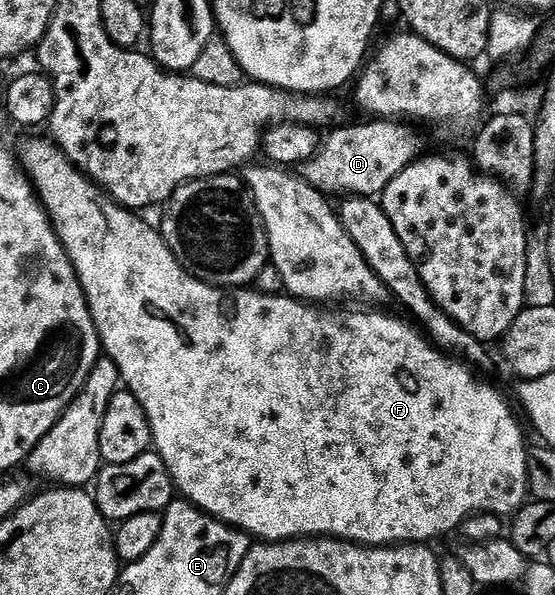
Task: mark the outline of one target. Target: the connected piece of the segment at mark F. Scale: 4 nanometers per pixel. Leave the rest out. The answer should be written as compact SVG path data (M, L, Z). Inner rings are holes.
M48 138L30 141L25 159L23 155L23 167L83 285L89 312L101 338L101 350L119 369L122 384L137 398L139 405L143 405L143 413L147 413L147 421L151 425L155 453L167 465L176 494L185 502L193 504L220 523L236 527L238 531L244 531L254 540L266 544L324 537L363 547L429 545L432 539L451 534L456 527L464 525L465 519L480 511L513 517L525 507L531 495L531 451L525 448L525 431L516 413L491 384L476 379L481 377L475 374L472 366L438 349L421 331L422 336L412 327L412 322L404 323L393 315L380 315L377 309L369 309L369 312L328 311L328 306L302 302L285 293L263 295L257 289L237 289L226 293L222 288L196 279L185 270L156 226L144 223L140 214L106 195Z

